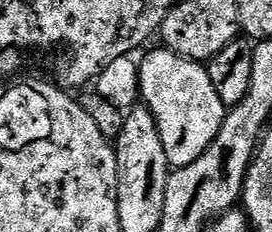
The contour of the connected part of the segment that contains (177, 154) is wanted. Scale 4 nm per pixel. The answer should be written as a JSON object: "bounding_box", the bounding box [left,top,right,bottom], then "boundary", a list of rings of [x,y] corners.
{"bounding_box":[140,47,228,169],"boundary":[[[158,47],[144,60],[140,60],[140,93],[142,104],[153,115],[157,123],[157,131],[161,131],[161,143],[165,143],[165,159],[169,159],[172,169],[189,167],[189,163],[197,163],[201,155],[217,139],[221,131],[221,123],[227,118],[228,106],[221,103],[221,95],[213,87],[206,68],[200,62],[190,61],[176,53],[170,53],[165,47]]]}

